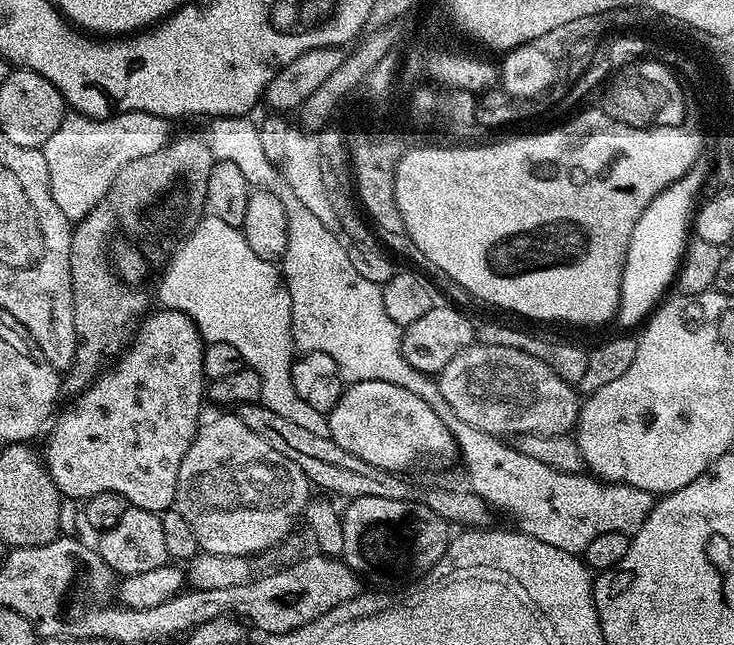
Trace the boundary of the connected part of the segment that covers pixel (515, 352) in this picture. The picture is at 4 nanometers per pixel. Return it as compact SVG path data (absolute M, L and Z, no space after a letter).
M473 342L469 348L458 350L458 354L450 358L450 362L438 374L438 383L446 402L450 402L450 410L454 410L462 422L470 422L470 426L491 436L523 438L568 434L575 429L580 416L582 400L577 389L554 374L546 362L510 346Z

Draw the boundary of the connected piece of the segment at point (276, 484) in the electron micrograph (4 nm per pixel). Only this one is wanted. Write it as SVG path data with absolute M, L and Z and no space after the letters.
M239 415L220 416L217 420L212 420L208 425L206 424L197 431L190 450L186 450L186 458L182 458L182 467L178 470L175 511L180 512L182 518L186 518L186 522L190 522L190 530L194 530L196 547L200 552L222 554L223 556L255 557L255 552L264 552L267 548L274 547L295 526L295 516L299 517L310 501L308 479L306 474L302 474L302 470L298 470L298 466L294 466L294 462L290 462L290 458L282 458L282 454L278 454L278 450L274 450L274 446L266 446L266 442L262 442L262 438L258 438L258 434L254 434L254 430L250 430L250 426L246 426L246 422L242 422Z

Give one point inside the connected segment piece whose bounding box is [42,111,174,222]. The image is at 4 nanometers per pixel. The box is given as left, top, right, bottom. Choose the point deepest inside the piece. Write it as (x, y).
(84, 155)

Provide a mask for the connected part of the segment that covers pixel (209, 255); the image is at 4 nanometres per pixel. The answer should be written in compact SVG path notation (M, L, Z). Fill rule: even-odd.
M211 214L205 215L195 232L181 244L184 245L177 250L160 280L161 305L187 314L208 344L230 342L230 346L242 354L245 365L262 378L262 403L274 410L274 414L295 422L297 426L306 426L306 430L313 434L327 436L327 415L310 406L307 395L296 389L296 380L292 377L292 303L281 269L273 261L258 258L258 254L250 250L250 242L246 242L241 229L227 225L222 218Z

